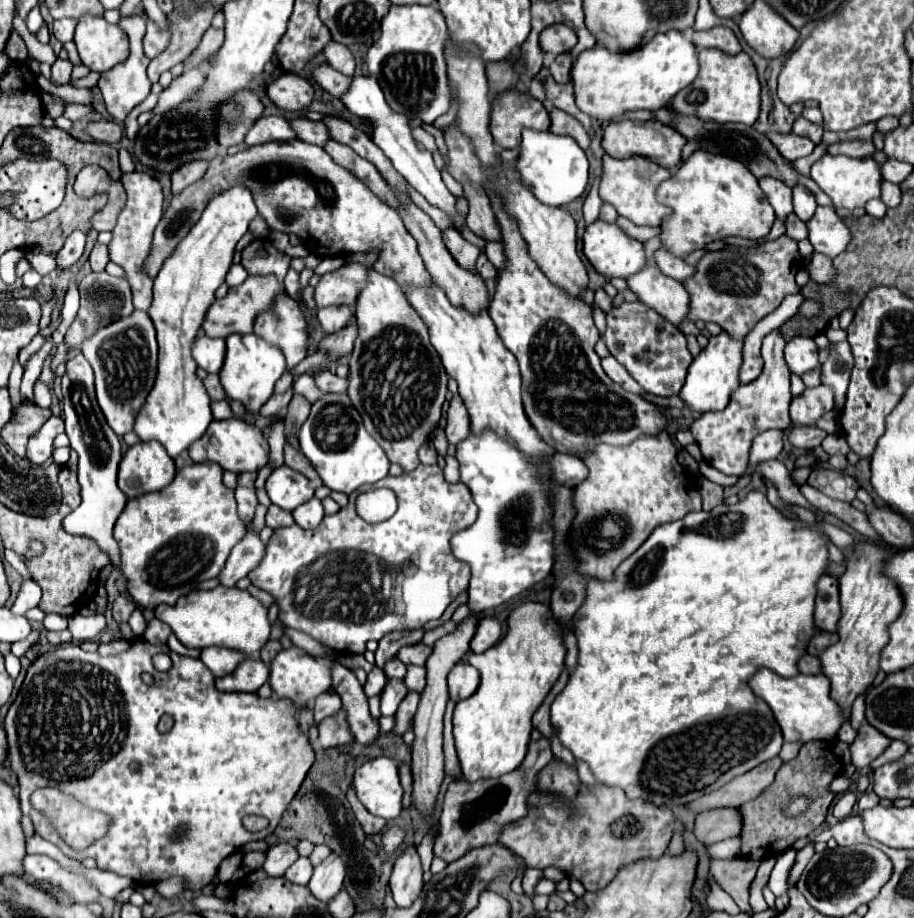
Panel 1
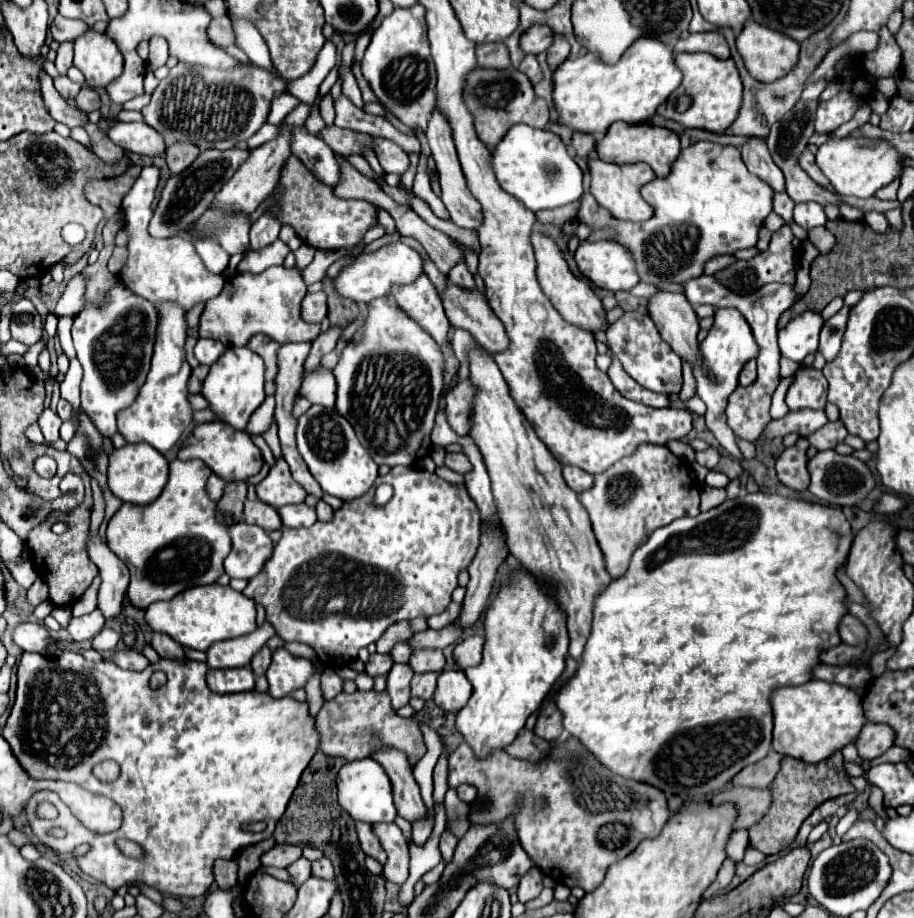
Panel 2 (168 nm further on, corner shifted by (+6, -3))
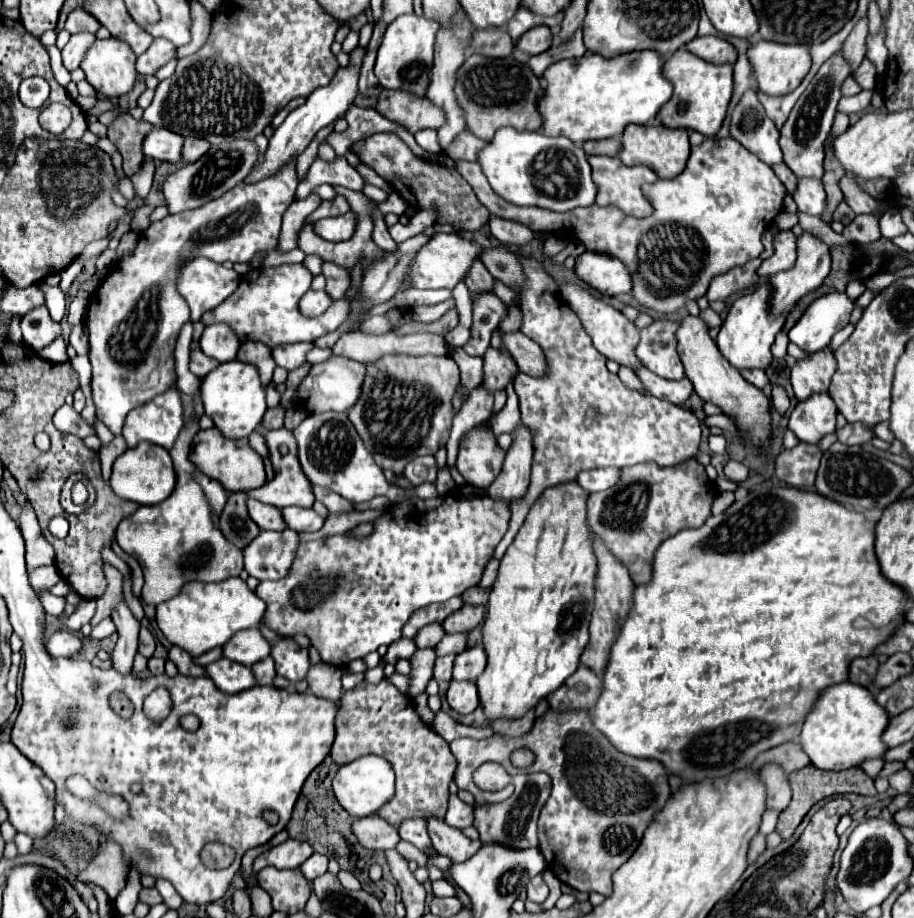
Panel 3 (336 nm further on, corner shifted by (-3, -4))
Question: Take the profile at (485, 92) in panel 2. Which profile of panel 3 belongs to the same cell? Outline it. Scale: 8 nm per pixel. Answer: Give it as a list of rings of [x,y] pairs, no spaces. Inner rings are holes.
[[[481,54],[469,56],[457,72],[455,94],[461,108],[465,110],[469,132],[485,142],[491,142],[495,132],[503,126],[513,126],[517,130],[543,128],[543,116],[539,112],[543,88],[533,70],[515,58],[487,58]]]

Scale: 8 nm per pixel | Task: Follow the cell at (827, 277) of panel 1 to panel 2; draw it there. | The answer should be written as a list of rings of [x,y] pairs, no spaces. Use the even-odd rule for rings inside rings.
[[[824,225],[812,229],[808,233],[808,239],[820,249],[820,253],[828,253],[828,249],[832,249],[832,245],[834,245],[834,237],[828,237],[828,229]]]

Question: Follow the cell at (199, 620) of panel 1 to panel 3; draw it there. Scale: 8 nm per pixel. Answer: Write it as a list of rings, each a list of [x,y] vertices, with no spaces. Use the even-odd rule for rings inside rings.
[[[229,578],[223,582],[189,582],[181,592],[157,604],[157,626],[163,636],[187,650],[191,656],[201,656],[217,646],[229,642],[229,638],[241,630],[257,628],[265,616],[265,602],[247,588],[241,578]]]

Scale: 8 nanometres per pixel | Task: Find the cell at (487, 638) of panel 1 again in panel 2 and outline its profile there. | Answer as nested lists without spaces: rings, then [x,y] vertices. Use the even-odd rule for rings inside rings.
[[[472,635],[472,637],[464,637],[456,647],[454,647],[454,663],[460,669],[466,667],[474,667],[482,661],[482,645],[484,645],[484,637]]]

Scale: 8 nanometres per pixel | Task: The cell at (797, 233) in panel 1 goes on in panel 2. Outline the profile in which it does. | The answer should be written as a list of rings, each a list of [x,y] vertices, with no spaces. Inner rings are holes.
[[[786,191],[782,193],[774,193],[774,211],[786,221],[792,221],[792,209],[794,209],[794,201],[788,197]]]

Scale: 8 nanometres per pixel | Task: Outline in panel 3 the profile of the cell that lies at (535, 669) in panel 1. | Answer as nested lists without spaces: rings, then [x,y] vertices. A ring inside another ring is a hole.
[[[577,482],[547,488],[545,494],[541,494],[541,498],[531,506],[519,534],[501,558],[483,624],[487,668],[475,682],[481,708],[489,724],[499,718],[523,718],[543,698],[555,692],[579,666],[579,656],[589,642],[587,626],[593,612],[593,580],[597,566],[589,540],[591,532],[585,524],[587,496],[589,492],[585,492]]]

